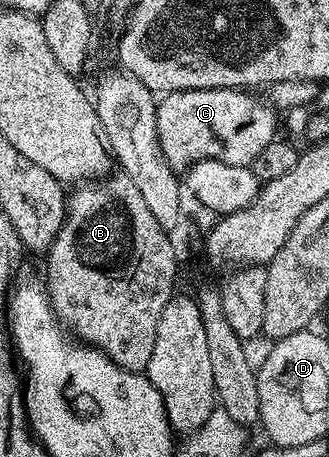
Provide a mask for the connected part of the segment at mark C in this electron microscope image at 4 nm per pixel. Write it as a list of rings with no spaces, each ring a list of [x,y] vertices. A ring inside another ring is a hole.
[[[189,89],[165,94],[156,105],[156,131],[171,169],[185,171],[204,159],[253,166],[256,155],[276,139],[279,114],[273,105],[252,94],[240,89]]]

